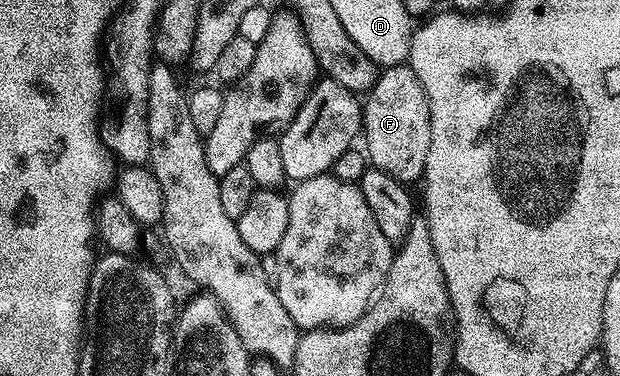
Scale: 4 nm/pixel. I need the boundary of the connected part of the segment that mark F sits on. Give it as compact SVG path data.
M405 63L384 68L373 90L363 99L363 144L367 159L376 170L413 185L425 173L427 153L431 149L431 113L429 102L419 85L419 77Z

